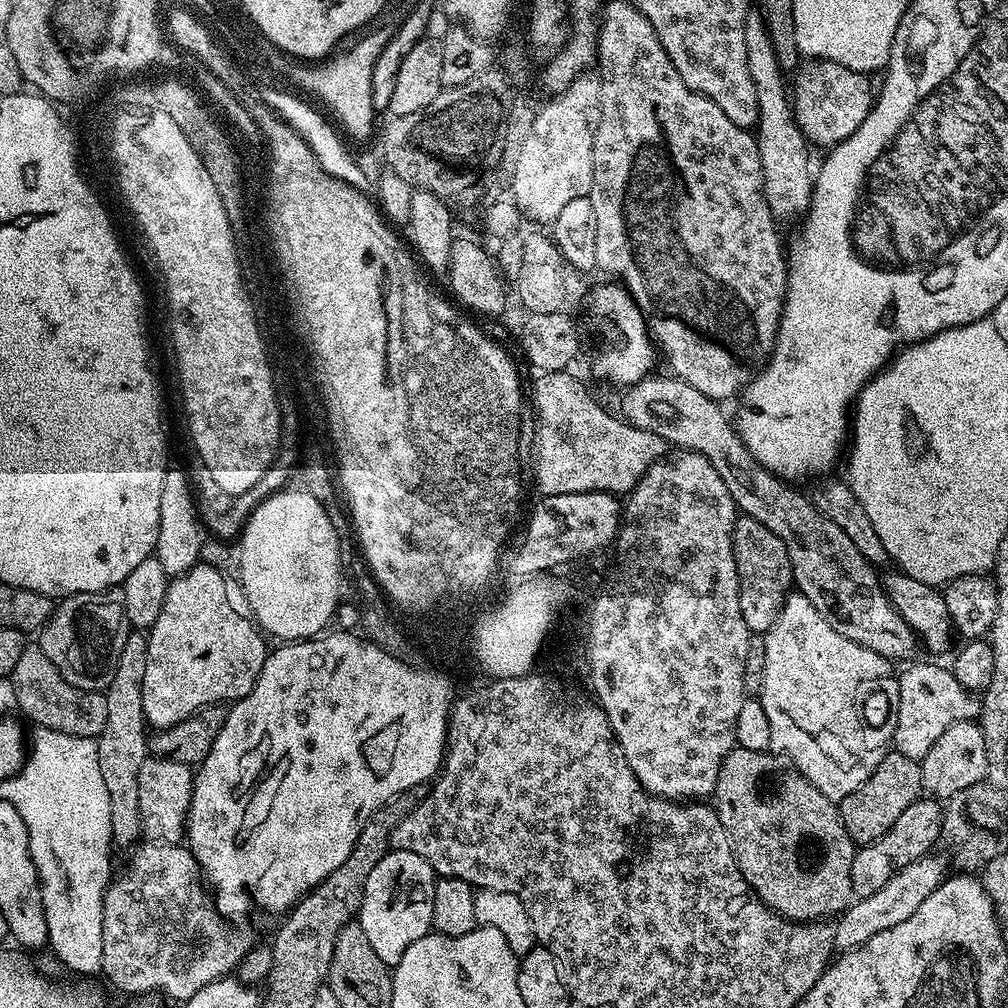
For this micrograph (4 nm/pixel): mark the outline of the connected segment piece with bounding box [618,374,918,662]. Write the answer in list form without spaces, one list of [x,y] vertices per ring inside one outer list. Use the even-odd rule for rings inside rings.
[[[649,374],[623,389],[619,415],[635,428],[650,430],[669,445],[676,444],[672,446],[677,449],[702,453],[710,466],[722,474],[722,482],[726,482],[726,490],[730,490],[737,509],[782,538],[790,554],[795,591],[810,598],[814,610],[818,610],[842,638],[850,638],[858,642],[858,646],[874,650],[874,654],[882,654],[890,662],[911,661],[912,651],[918,648],[917,638],[910,626],[906,626],[902,614],[888,601],[877,569],[869,564],[858,546],[854,546],[849,536],[830,522],[826,514],[819,512],[807,495],[795,492],[789,481],[766,471],[748,453],[733,421],[717,401],[671,374],[656,375]]]

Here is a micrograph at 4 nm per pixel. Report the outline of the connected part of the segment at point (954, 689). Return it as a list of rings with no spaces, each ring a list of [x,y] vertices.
[[[912,662],[898,679],[898,714],[896,728],[892,732],[895,751],[906,754],[906,758],[921,761],[924,755],[959,720],[976,720],[982,707],[973,693],[967,692],[954,678],[951,667],[940,664],[916,664]]]

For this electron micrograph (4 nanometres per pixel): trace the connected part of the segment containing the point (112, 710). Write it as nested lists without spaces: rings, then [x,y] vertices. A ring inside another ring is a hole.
[[[129,631],[126,642],[122,646],[122,654],[118,658],[118,666],[114,670],[114,678],[110,678],[110,686],[103,691],[106,698],[106,726],[102,726],[102,734],[95,737],[98,750],[98,770],[102,770],[102,782],[106,782],[106,794],[110,794],[110,826],[112,842],[118,849],[131,849],[141,839],[140,811],[138,810],[138,770],[142,770],[142,762],[149,759],[148,737],[144,732],[146,721],[142,710],[142,678],[146,674],[146,650],[148,638],[143,631]]]

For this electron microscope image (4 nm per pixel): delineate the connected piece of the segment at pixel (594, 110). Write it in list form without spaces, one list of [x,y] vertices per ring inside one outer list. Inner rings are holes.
[[[585,74],[580,76],[565,92],[553,95],[552,100],[543,109],[537,111],[534,126],[530,130],[530,138],[522,145],[522,154],[516,156],[516,168],[510,174],[512,180],[511,199],[520,207],[521,213],[544,226],[562,214],[562,209],[574,198],[582,198],[592,187],[594,178],[594,146],[592,139],[600,121],[600,103],[602,102],[602,86],[599,75]]]

